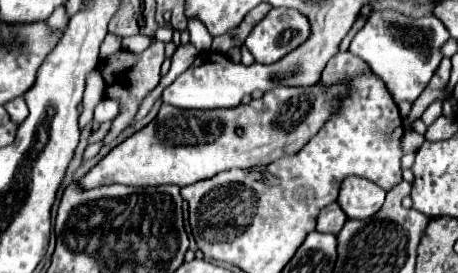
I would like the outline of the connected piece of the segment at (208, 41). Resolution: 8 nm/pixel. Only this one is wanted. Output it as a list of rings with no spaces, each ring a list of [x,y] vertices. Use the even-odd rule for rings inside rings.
[[[198,19],[189,20],[187,29],[190,34],[190,43],[192,43],[198,51],[210,50],[213,38],[201,21]]]

